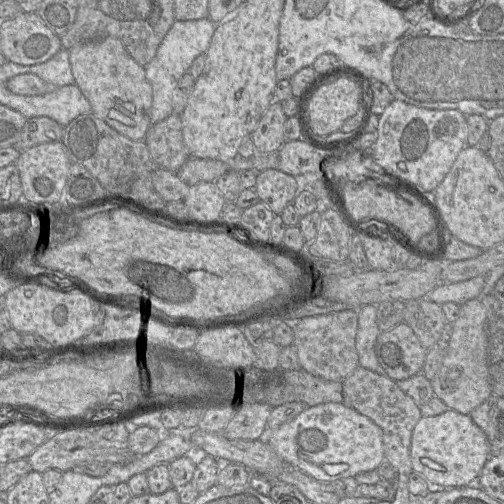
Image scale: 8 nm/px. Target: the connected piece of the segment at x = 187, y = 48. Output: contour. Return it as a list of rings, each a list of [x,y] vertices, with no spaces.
[[[208,17],[195,20],[175,20],[153,59],[144,66],[146,78],[152,86],[151,125],[166,119],[173,113],[174,89],[182,76],[188,72],[193,61],[199,55],[207,52],[215,28],[216,24]]]

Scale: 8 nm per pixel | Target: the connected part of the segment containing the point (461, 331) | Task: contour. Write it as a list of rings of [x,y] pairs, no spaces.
[[[480,298],[461,305],[459,318],[453,323],[453,333],[443,364],[430,382],[435,396],[450,409],[463,415],[469,415],[492,395],[488,366],[487,313]]]

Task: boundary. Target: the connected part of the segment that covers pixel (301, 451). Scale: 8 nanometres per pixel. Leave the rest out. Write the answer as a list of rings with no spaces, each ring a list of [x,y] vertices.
[[[324,403],[306,408],[293,420],[282,424],[275,430],[268,430],[259,439],[292,467],[299,469],[319,482],[333,483],[344,478],[355,477],[357,474],[376,470],[385,460],[383,433],[368,417],[360,414],[343,403]]]

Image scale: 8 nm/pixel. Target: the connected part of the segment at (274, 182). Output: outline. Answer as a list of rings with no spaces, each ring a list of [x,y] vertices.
[[[277,169],[261,171],[255,186],[260,201],[275,215],[280,215],[293,202],[301,188],[302,182],[299,179]]]

